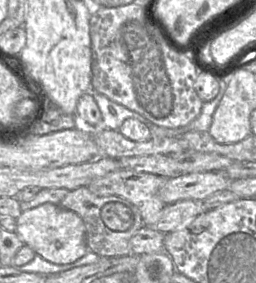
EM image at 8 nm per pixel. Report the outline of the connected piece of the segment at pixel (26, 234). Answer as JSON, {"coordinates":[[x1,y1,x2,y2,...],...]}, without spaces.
{"coordinates":[[44,203,21,212,16,219,16,233,21,241,29,246,36,255,57,264,64,265,77,261,88,251,86,227,79,215,51,203]]}

